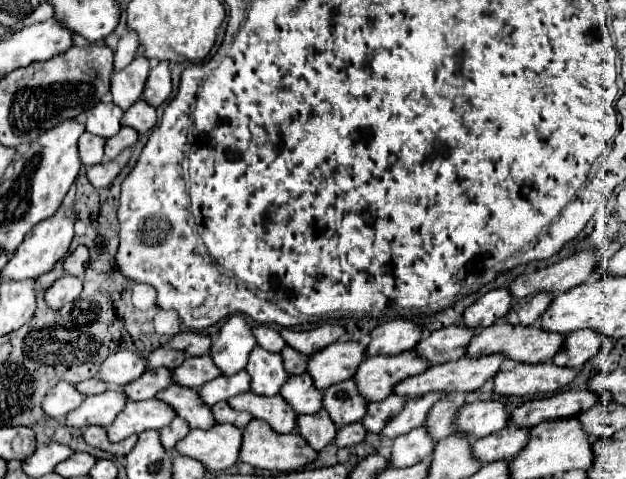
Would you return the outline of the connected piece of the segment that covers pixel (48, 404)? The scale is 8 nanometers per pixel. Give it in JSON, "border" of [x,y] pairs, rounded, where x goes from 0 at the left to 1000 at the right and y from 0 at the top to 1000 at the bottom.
{"border":[[[89,800],[86,808],[77,812],[67,837],[67,854],[73,866],[86,875],[99,875],[109,858],[118,858],[121,850],[128,850],[131,837],[134,837],[134,825],[125,825],[125,816],[118,816],[118,804]]]}

